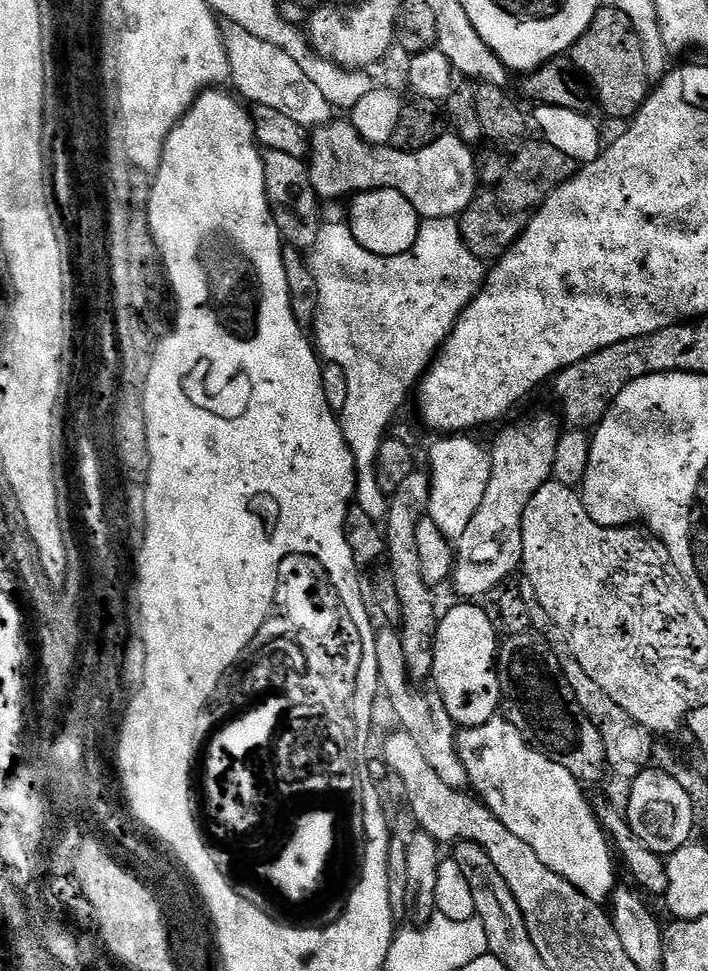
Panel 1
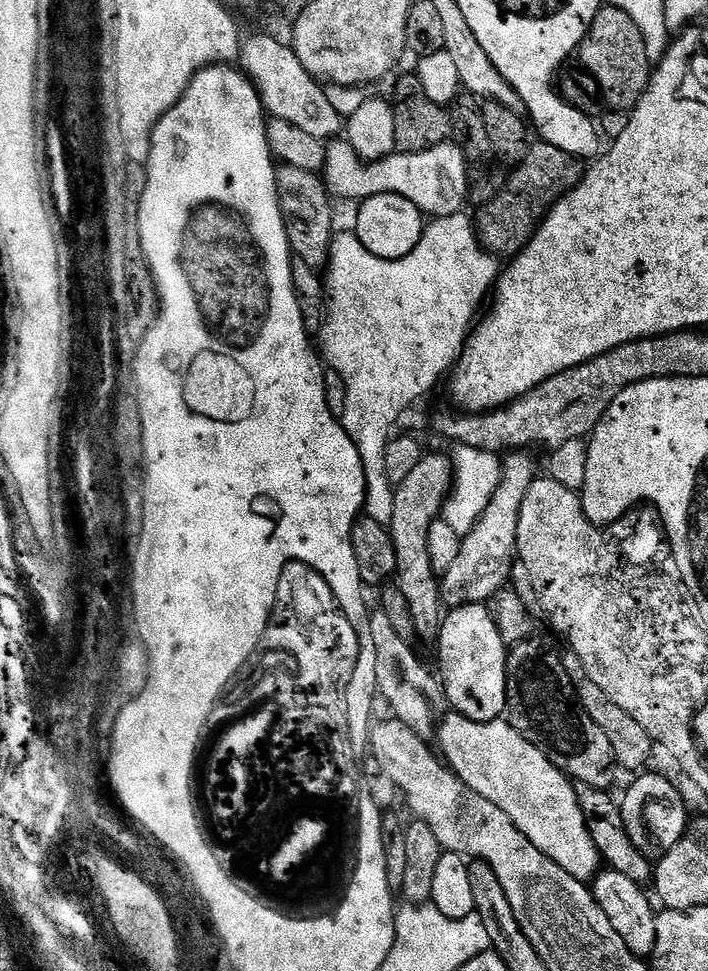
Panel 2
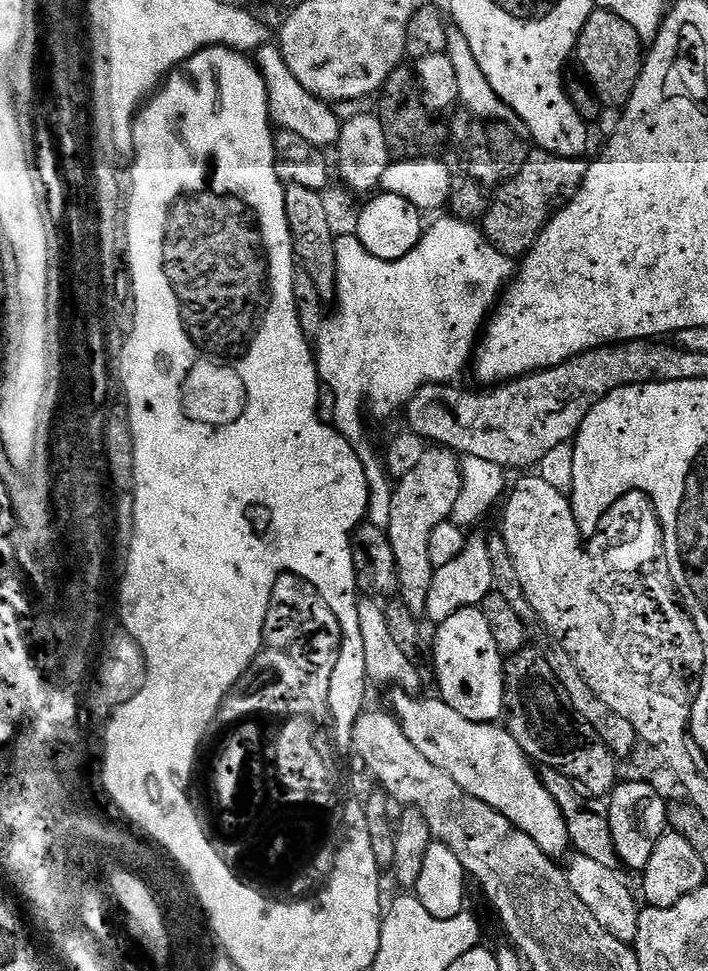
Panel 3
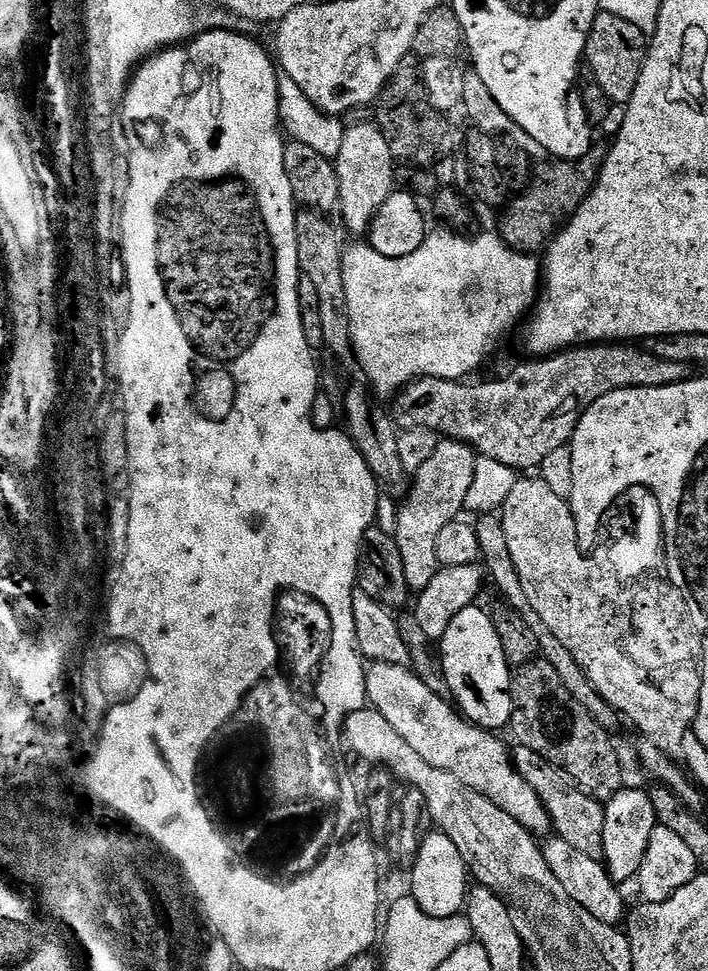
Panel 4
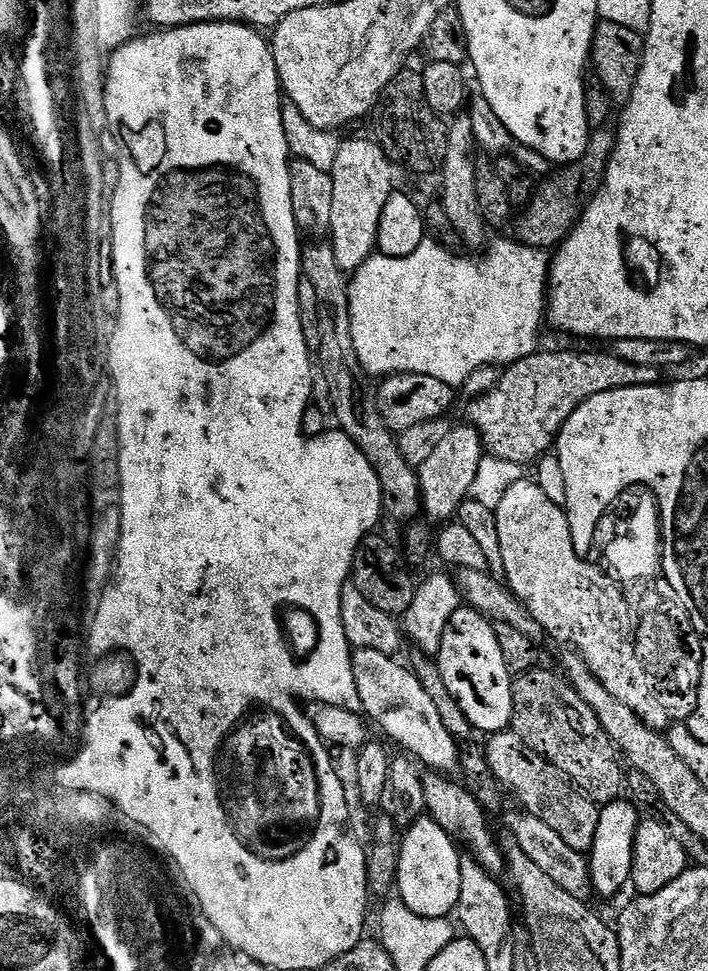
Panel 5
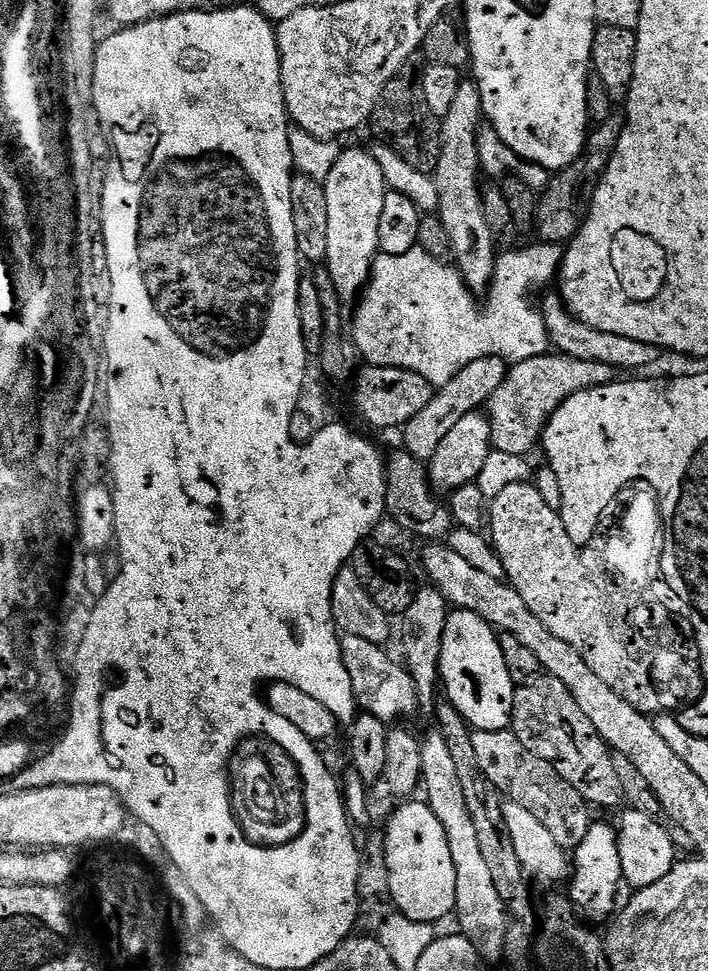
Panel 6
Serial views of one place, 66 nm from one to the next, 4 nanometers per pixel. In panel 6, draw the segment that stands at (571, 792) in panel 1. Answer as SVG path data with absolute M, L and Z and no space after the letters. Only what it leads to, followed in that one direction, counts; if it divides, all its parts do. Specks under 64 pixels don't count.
M340 636L340 646L342 650L341 663L346 666L346 673L350 678L350 686L356 695L356 703L367 715L377 716L385 722L400 722L403 716L412 716L418 712L416 703L416 691L414 690L412 679L407 667L403 663L391 660L384 653L385 649L374 642L366 642L366 638L354 638L353 636Z

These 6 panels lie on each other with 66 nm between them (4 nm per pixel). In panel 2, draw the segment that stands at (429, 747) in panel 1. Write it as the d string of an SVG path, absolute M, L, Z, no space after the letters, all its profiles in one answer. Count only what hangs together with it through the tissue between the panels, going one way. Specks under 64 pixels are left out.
M376 610L372 616L372 621L367 621L366 628L370 634L374 634L376 687L378 691L389 699L390 706L393 707L395 719L402 721L406 726L410 726L410 730L414 730L414 734L425 738L431 737L438 724L438 716L436 720L436 703L442 700L442 688L438 683L437 677L435 675L432 677L431 674L428 673L427 666L416 657L416 648L411 644L407 644L401 640L401 638L398 638L397 631L390 626L390 621L386 618L384 612Z

